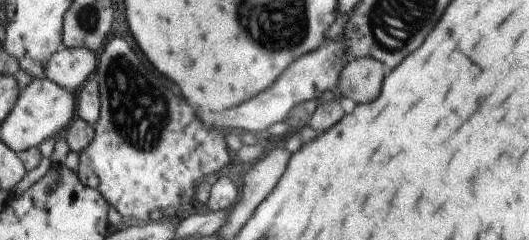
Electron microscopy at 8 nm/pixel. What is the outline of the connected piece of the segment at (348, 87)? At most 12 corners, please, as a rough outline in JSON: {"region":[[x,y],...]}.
{"region":[[356,58],[342,70],[343,97],[368,103],[380,97],[386,69]]}

